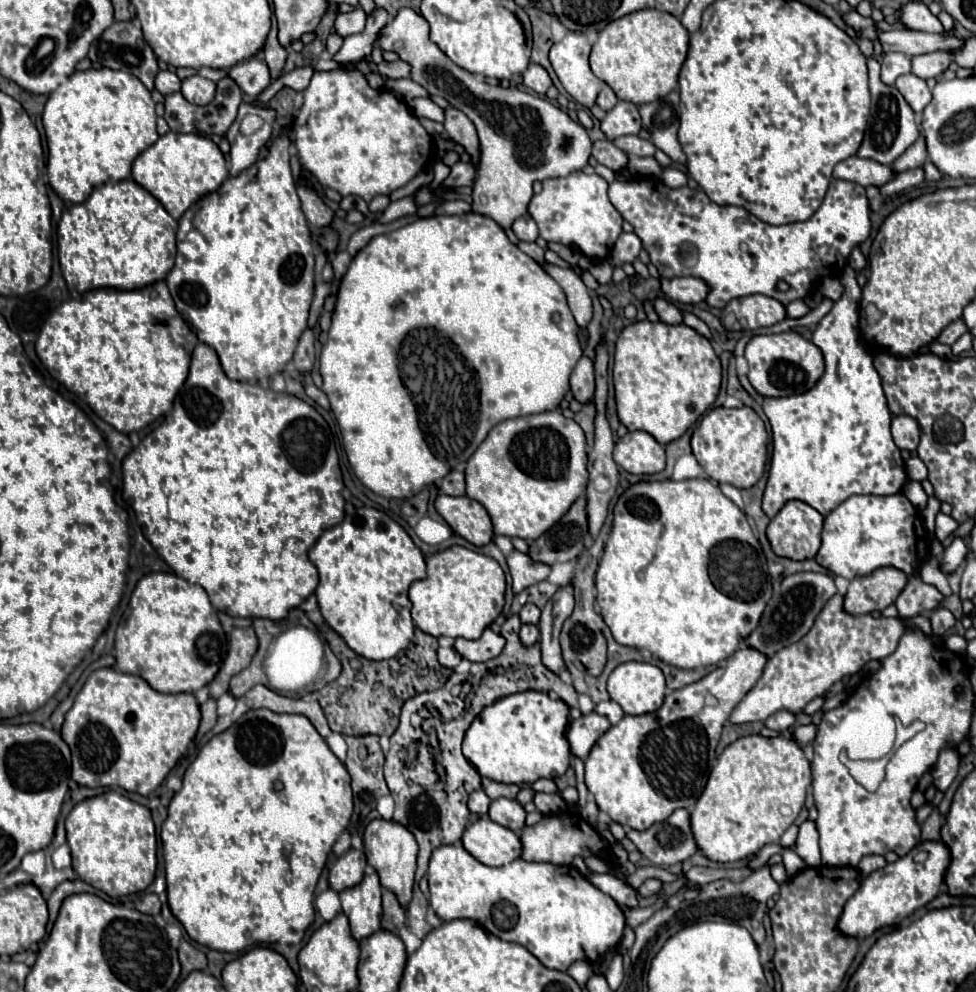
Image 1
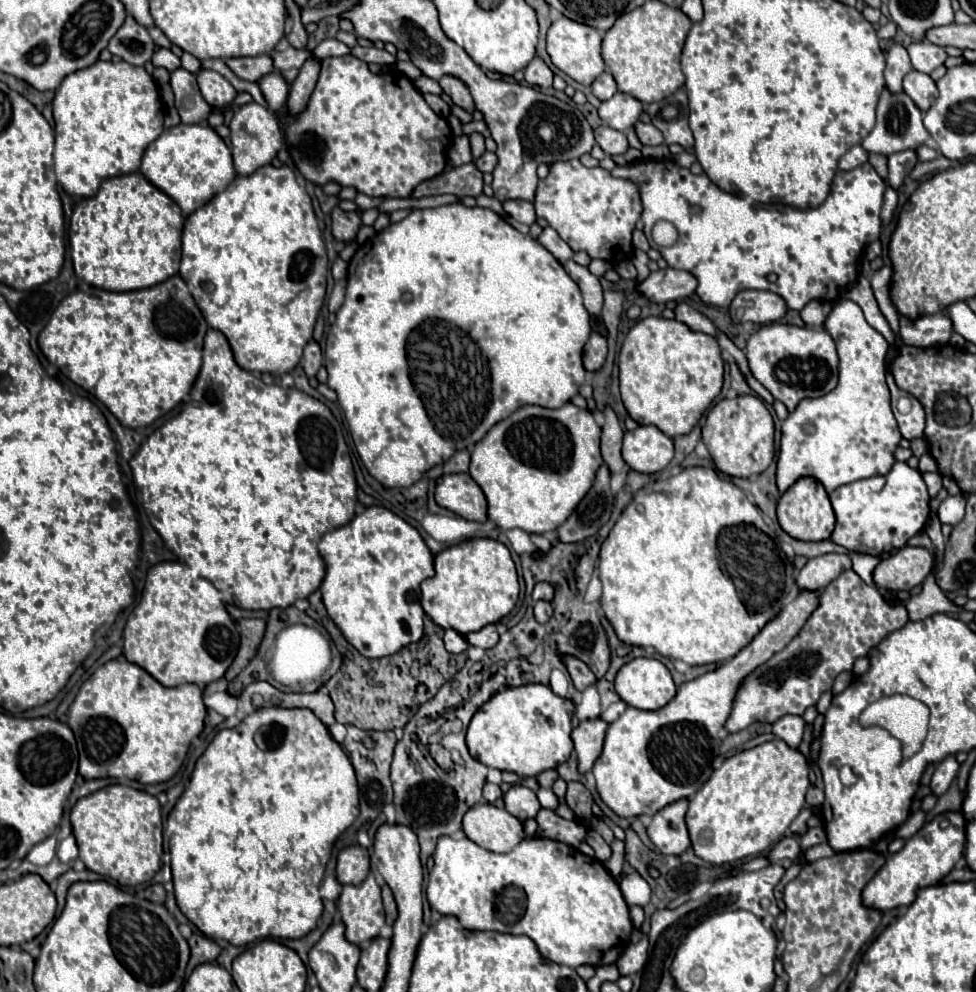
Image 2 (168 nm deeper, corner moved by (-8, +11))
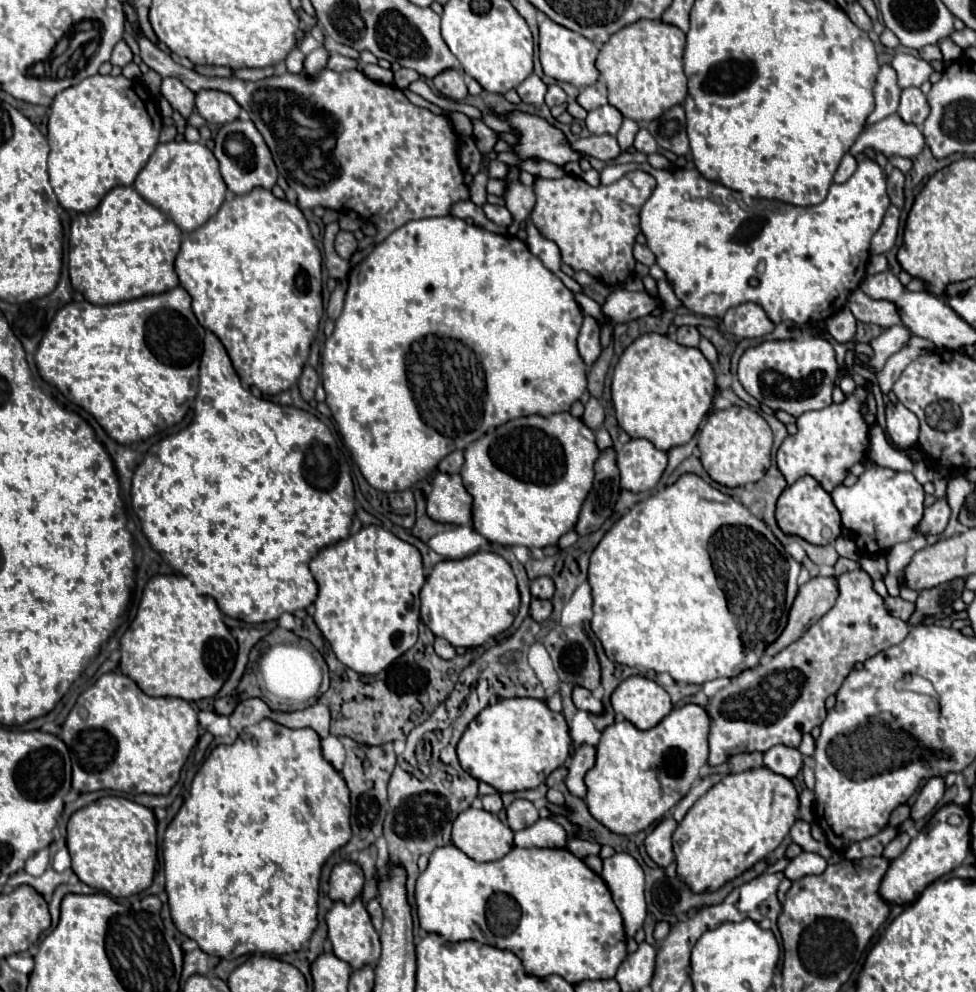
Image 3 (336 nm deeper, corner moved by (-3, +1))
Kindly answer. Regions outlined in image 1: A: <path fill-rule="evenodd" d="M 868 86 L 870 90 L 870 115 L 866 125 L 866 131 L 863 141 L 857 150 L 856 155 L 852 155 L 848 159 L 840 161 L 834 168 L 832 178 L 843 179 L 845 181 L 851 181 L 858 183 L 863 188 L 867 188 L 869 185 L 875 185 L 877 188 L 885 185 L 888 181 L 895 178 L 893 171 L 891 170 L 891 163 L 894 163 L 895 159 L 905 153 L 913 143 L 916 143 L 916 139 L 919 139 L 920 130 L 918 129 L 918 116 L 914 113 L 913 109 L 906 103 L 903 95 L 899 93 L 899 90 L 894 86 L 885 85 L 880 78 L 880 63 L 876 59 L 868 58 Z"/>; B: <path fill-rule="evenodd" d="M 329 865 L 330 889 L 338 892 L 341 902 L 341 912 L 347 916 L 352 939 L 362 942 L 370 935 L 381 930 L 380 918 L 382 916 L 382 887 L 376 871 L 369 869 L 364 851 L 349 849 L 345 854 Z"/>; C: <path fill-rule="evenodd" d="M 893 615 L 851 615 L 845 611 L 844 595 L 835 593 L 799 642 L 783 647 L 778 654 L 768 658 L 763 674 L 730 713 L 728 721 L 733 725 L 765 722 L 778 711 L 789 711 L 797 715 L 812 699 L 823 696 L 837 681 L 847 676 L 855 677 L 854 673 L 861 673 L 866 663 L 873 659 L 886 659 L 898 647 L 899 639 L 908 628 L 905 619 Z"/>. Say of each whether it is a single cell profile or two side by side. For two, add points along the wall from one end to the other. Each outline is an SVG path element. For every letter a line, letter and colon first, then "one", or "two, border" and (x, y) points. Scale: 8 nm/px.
A: two, border (856, 154), (864, 158), (872, 158), (889, 166)
B: two, border (368, 868), (356, 884), (338, 892)
C: one

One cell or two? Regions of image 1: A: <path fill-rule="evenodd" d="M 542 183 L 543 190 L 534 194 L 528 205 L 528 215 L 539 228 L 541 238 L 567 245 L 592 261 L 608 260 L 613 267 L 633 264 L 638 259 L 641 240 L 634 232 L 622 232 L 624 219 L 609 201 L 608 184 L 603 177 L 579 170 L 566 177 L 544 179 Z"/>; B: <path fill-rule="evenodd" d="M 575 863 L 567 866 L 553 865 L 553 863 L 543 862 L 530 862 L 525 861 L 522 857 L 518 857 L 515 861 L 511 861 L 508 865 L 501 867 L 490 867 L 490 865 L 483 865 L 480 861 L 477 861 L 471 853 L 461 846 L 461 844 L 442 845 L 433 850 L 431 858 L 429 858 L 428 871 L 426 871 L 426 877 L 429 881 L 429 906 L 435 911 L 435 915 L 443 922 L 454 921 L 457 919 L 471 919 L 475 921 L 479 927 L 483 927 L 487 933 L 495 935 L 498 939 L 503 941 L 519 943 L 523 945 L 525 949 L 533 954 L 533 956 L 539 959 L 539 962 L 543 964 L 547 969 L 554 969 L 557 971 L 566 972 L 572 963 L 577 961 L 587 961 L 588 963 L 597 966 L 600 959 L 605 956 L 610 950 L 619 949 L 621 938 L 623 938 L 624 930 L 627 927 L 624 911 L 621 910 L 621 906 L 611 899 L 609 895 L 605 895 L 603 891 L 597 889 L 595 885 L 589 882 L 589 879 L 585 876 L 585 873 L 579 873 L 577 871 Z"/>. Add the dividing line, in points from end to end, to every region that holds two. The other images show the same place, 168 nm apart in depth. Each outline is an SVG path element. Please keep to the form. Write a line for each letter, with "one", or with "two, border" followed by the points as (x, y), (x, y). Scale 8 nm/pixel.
A: two, border (622, 232), (616, 238), (609, 252), (608, 259)
B: one

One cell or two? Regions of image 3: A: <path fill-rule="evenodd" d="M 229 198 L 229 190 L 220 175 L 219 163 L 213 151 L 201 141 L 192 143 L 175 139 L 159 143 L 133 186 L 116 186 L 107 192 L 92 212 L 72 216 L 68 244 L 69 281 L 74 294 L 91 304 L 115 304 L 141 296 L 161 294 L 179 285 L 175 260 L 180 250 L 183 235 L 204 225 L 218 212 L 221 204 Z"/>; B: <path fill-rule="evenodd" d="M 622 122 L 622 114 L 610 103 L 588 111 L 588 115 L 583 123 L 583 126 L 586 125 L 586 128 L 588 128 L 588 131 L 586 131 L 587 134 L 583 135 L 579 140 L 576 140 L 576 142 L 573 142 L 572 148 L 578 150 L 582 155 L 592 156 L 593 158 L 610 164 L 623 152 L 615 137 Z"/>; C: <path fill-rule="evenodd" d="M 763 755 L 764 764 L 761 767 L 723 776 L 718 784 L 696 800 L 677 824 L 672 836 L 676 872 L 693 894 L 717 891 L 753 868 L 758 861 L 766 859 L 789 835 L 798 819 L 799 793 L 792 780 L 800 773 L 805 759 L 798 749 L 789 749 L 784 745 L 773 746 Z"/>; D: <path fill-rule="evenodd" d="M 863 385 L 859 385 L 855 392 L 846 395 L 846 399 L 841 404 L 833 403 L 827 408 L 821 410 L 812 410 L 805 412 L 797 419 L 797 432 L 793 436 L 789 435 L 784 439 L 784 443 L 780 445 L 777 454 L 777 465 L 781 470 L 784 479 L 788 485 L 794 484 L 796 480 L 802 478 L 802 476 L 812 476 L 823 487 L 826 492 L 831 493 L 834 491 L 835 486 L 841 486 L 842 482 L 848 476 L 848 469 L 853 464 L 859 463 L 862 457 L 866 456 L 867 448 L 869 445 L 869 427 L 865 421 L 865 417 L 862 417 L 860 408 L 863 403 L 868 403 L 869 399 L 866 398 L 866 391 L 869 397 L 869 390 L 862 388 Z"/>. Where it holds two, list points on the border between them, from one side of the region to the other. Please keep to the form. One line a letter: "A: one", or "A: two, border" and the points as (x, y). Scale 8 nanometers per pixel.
A: two, border (133, 186), (147, 201), (163, 211), (184, 233)
B: two, border (587, 134), (607, 133), (614, 137)
C: two, border (762, 765), (771, 772), (779, 773), (791, 781)
D: one

